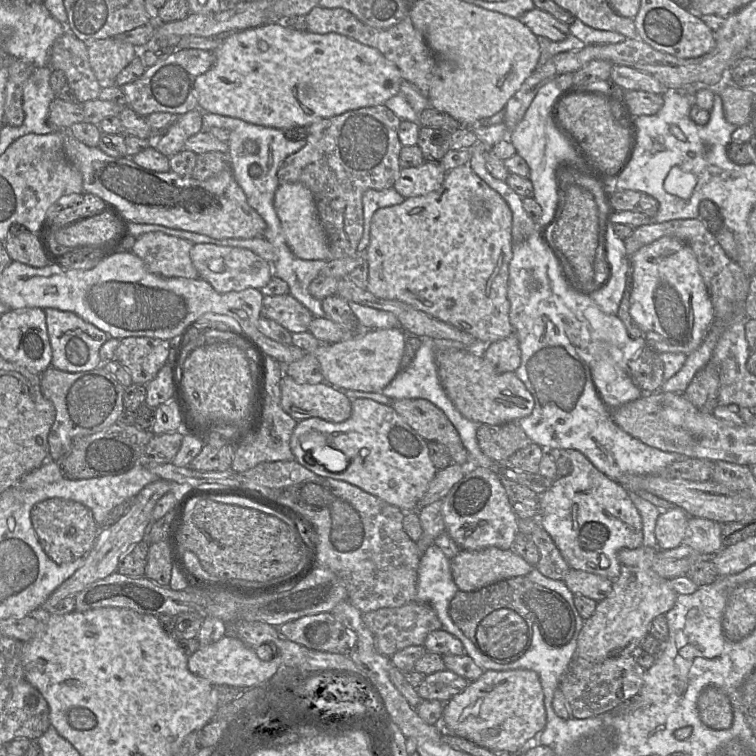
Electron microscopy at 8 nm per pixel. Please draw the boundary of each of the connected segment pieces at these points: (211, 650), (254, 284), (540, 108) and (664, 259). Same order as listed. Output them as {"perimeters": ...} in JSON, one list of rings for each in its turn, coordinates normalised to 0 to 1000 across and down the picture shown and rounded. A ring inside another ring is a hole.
{"perimeters":[[[[299,839],[290,848],[263,858],[249,869],[253,890],[274,898],[282,907],[303,906],[312,910],[333,910],[352,905],[372,881],[372,866],[360,860],[357,873],[345,873],[337,860],[328,857],[313,843]]],[[[257,323],[251,341],[263,368],[278,374],[290,388],[316,386],[328,381],[345,382],[361,366],[360,349],[329,329],[288,325],[283,323]]],[[[734,104],[724,107],[710,122],[704,136],[697,144],[692,157],[676,175],[675,188],[683,197],[683,204],[690,208],[701,222],[701,238],[706,247],[706,263],[717,276],[714,299],[712,303],[720,324],[726,325],[721,315],[721,307],[731,292],[738,274],[738,233],[735,220],[742,213],[759,213],[765,192],[747,180],[737,167],[737,142],[749,127],[749,120],[742,120]]],[[[877,312],[839,335],[833,341],[833,349],[836,368],[833,414],[851,438],[854,458],[872,467],[899,466],[907,470],[922,462],[943,427],[944,410],[914,327],[892,313]]]]}

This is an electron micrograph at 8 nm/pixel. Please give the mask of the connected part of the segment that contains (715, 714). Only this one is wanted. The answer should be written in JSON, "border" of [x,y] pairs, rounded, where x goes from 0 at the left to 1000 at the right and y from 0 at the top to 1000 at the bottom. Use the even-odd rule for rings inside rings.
{"border":[[[946,907],[934,909],[923,922],[922,939],[927,954],[943,966],[964,964],[970,940],[963,921]]]}

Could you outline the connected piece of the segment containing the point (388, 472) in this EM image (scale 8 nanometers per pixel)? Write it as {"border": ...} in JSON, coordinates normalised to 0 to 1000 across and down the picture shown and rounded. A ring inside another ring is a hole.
{"border":[[[466,528],[466,548],[451,560],[433,558],[415,552],[394,557],[385,581],[384,593],[390,608],[411,624],[437,634],[451,635],[475,644],[533,677],[553,676],[553,664],[561,656],[578,624],[570,610],[565,583],[557,578],[517,538],[491,528]],[[431,590],[451,597],[460,607],[460,618],[451,626],[431,622],[415,604],[415,598],[429,598]]]}

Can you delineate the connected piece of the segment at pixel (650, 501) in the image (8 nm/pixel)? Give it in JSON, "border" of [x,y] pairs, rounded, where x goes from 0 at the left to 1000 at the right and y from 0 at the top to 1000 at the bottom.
{"border":[[[847,648],[843,652],[833,652],[833,659],[845,676],[849,687],[849,722],[870,726],[866,709],[869,685],[873,681],[873,676],[889,672],[892,668],[853,648]]]}

